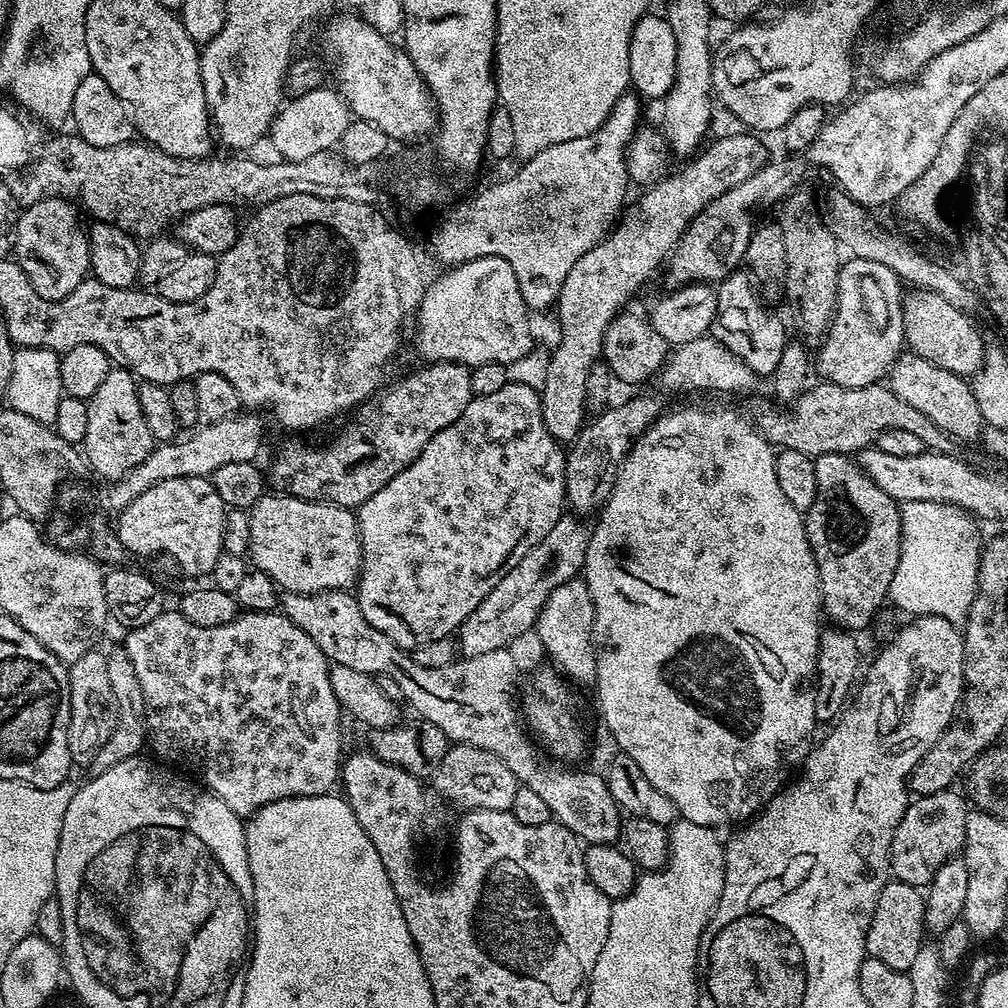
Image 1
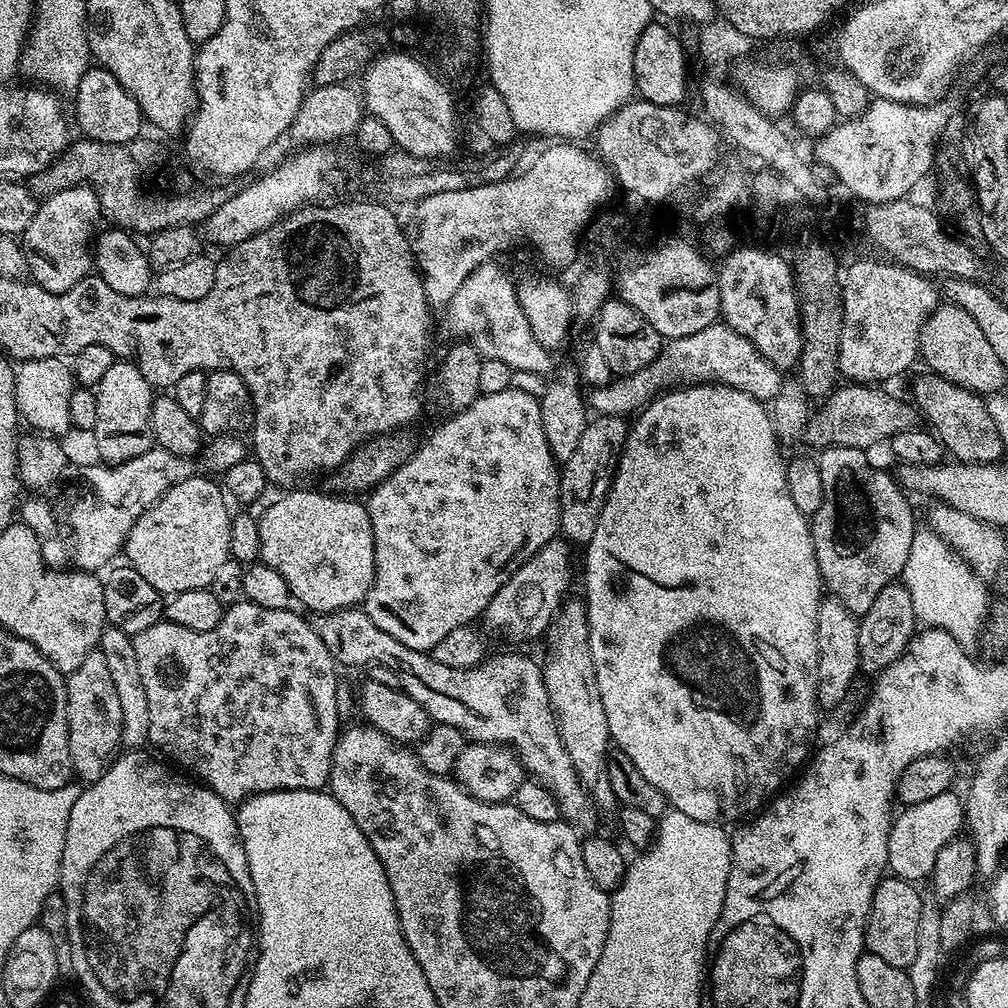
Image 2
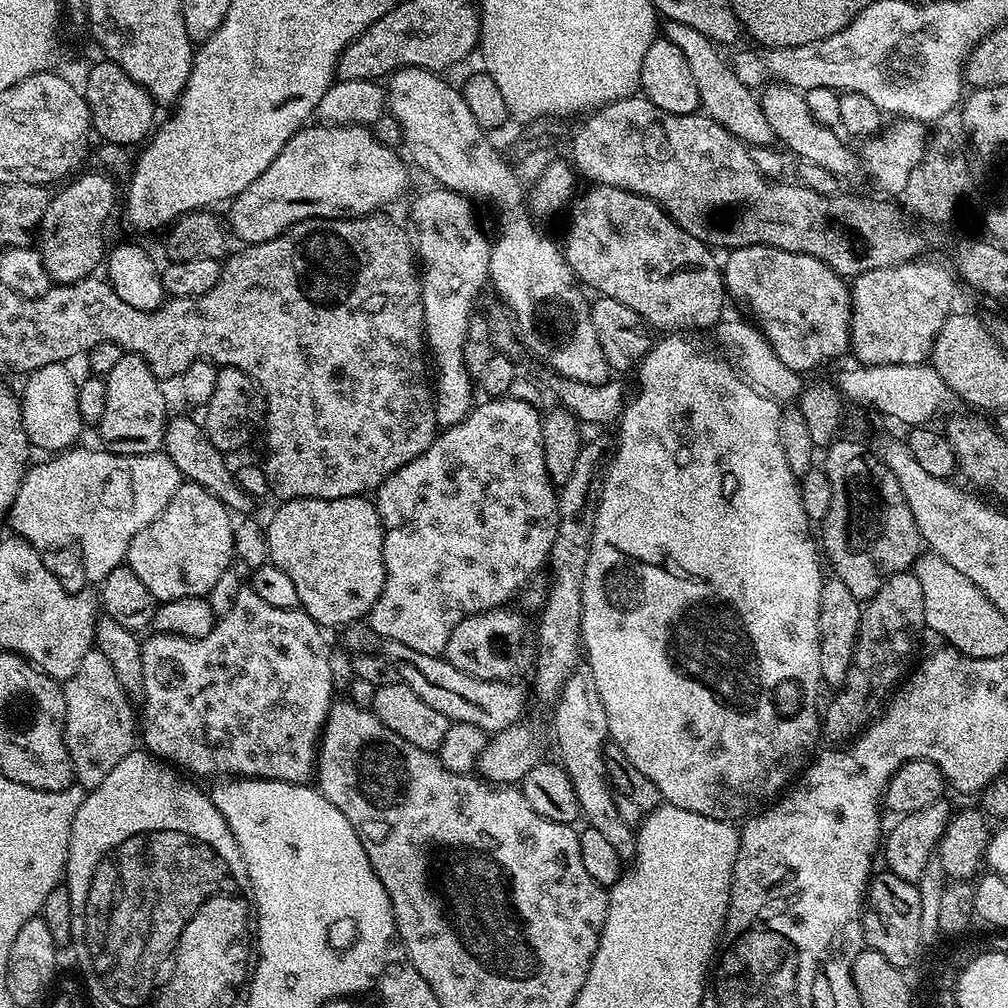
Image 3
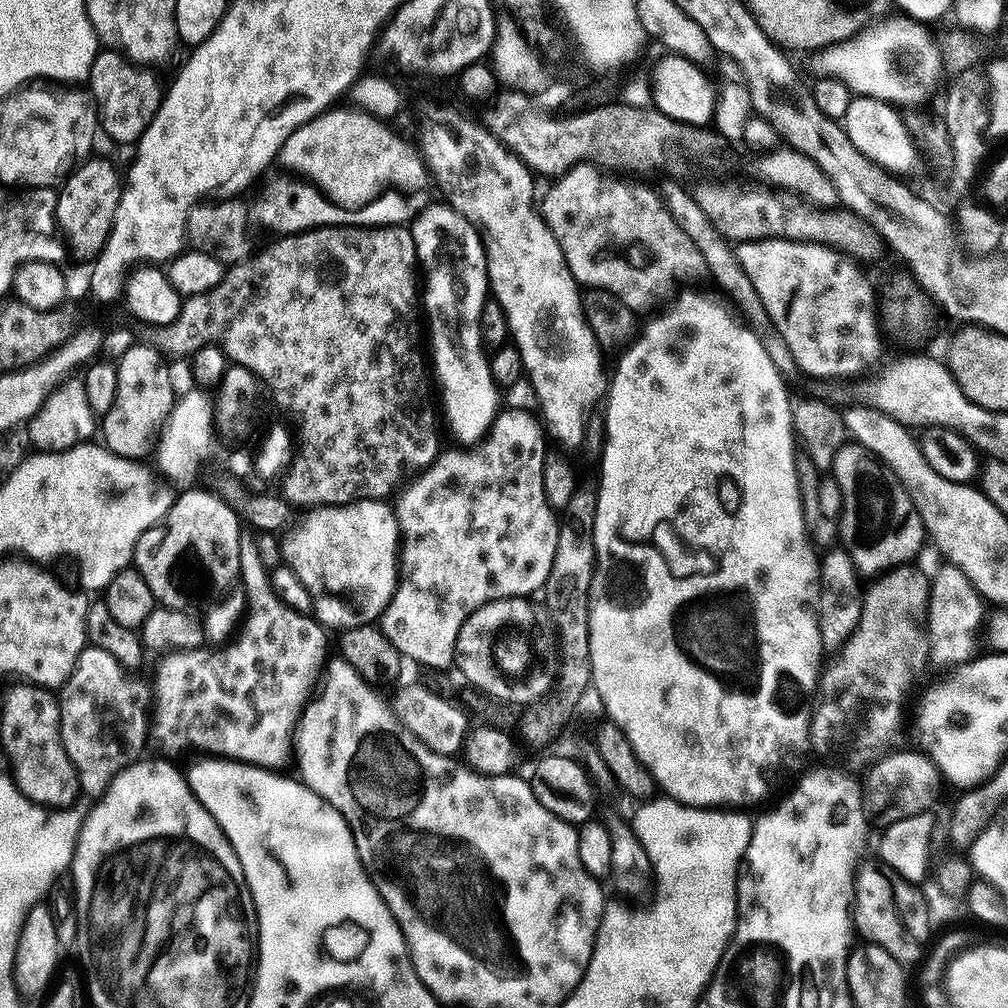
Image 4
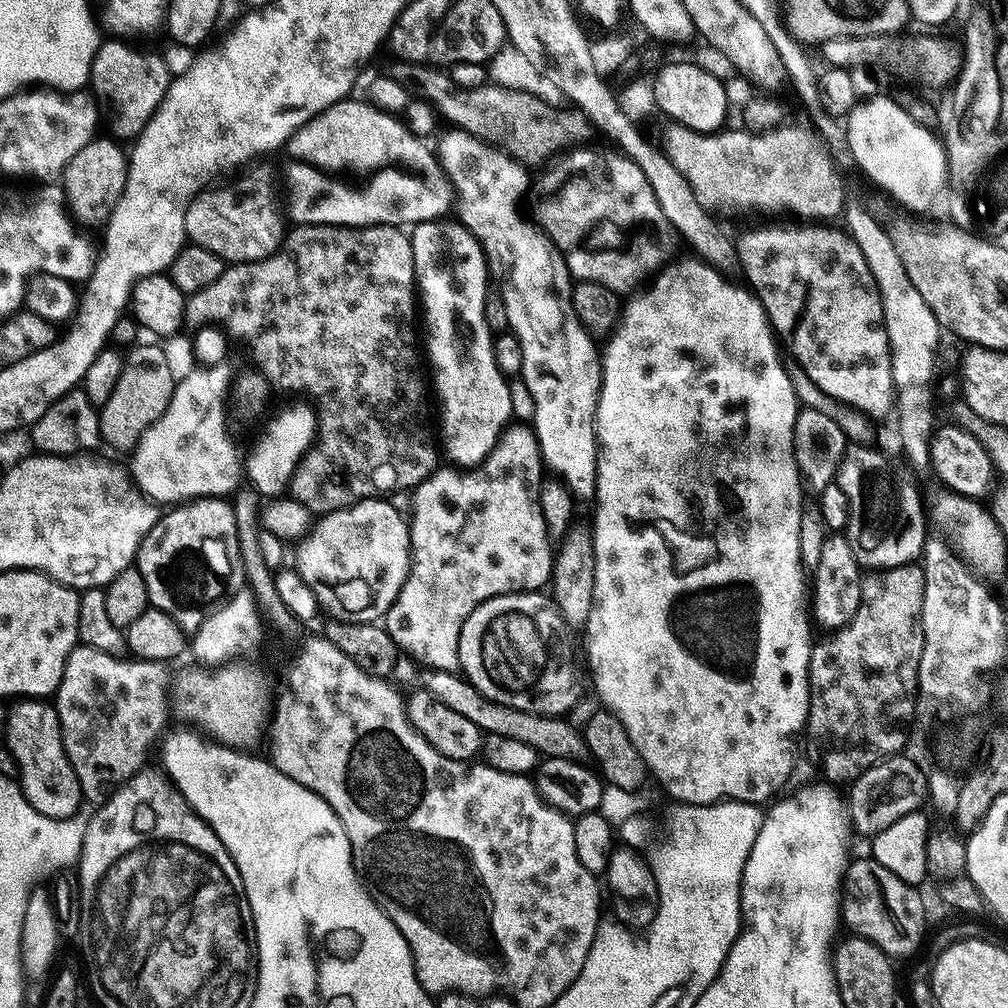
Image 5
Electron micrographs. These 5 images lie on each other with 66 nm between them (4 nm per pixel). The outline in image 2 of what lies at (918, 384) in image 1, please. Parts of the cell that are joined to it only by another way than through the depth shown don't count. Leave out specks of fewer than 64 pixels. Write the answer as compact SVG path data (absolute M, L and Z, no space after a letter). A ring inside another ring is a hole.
M925 375L917 378L916 385L912 388L911 399L919 415L923 419L925 416L933 424L931 427L934 429L934 435L940 441L945 453L961 464L997 463L1004 456L1002 454L1006 452L1006 447L997 427L994 426L993 419L987 413L985 397L964 389L944 377Z

